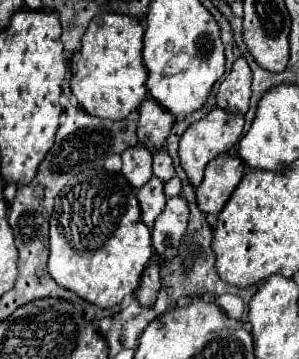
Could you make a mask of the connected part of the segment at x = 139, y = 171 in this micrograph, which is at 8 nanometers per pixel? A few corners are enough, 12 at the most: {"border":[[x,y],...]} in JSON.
{"border":[[132,147],[122,155],[122,175],[134,189],[152,177],[148,149]]}

